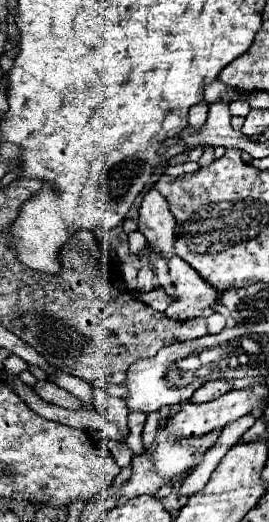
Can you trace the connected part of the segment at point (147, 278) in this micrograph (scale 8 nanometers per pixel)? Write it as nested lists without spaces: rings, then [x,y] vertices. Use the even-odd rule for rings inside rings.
[[[141,268],[141,270],[139,270],[139,276],[137,276],[137,292],[143,294],[143,292],[155,290],[153,278],[155,278],[155,274],[153,274],[151,268]]]

